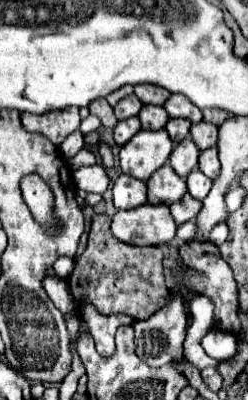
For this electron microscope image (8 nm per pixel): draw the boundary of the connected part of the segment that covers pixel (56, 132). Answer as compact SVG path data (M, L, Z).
M69 107L63 111L51 111L47 115L31 115L31 113L23 113L21 115L23 127L27 131L35 131L35 133L43 133L51 139L51 143L55 147L59 147L63 143L63 139L75 131L79 127L79 109L77 107Z

